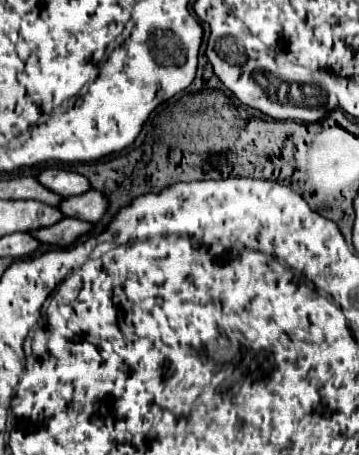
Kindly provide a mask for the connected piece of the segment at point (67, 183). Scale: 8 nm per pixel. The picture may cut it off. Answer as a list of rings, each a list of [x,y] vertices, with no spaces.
[[[45,169],[37,175],[37,181],[61,197],[81,195],[91,189],[89,181],[83,175],[65,169]]]

